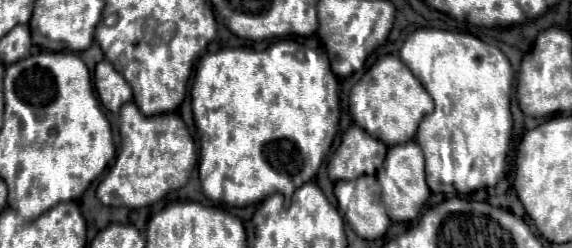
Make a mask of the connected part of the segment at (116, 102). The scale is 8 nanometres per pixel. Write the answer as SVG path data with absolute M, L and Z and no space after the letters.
M102 60L96 66L94 84L96 84L102 106L110 112L118 112L122 108L122 104L132 100L132 90L128 86L128 82L124 80L124 76L120 72L114 70L114 66L108 60Z

